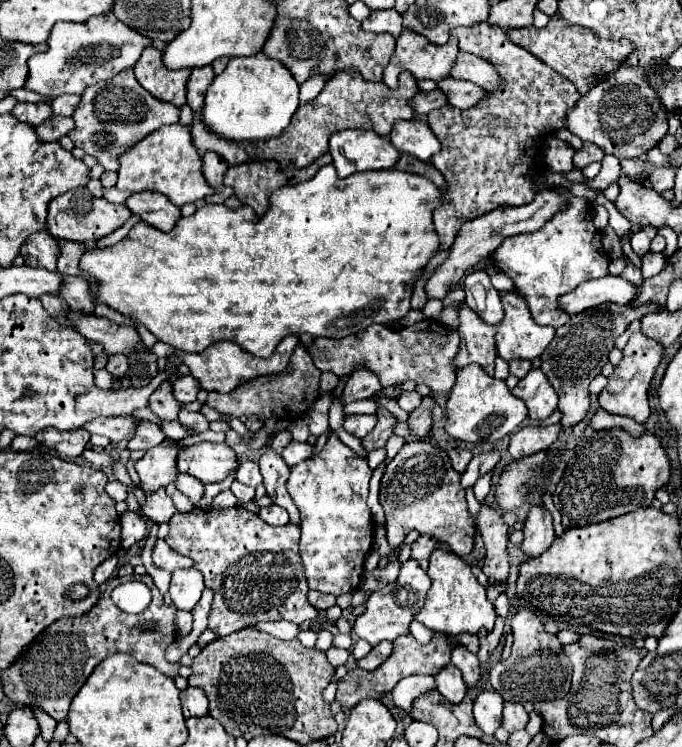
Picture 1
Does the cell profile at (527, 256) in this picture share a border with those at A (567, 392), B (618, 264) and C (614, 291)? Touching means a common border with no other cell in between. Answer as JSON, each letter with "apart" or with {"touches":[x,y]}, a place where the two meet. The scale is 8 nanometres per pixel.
{"A":{"touches":[564,323]},"B":{"touches":[608,265]},"C":{"touches":[573,290]}}

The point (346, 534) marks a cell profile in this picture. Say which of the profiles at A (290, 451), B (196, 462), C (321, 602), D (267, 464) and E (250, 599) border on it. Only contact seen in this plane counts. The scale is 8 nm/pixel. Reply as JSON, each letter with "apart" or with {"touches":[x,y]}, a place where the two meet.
{"A":{"touches":[300,461]},"B":"apart","C":{"touches":[323,592]},"D":{"touches":[292,498]},"E":{"touches":[302,559]}}

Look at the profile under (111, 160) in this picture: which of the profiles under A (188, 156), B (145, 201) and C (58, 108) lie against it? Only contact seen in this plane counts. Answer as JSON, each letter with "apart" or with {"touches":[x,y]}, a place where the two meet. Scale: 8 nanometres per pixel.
{"A":{"touches":[140,140]},"B":"apart","C":{"touches":[77,106]}}

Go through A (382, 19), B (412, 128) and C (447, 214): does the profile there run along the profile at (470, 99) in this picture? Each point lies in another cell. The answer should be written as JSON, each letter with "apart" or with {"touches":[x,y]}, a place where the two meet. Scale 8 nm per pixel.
{"A":"apart","B":"apart","C":{"touches":[469,108]}}

